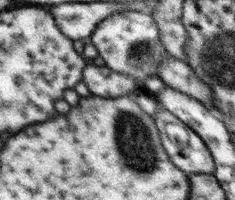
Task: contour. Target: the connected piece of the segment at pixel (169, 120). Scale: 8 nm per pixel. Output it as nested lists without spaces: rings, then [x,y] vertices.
[[[164,108],[154,114],[154,119],[162,137],[162,147],[178,169],[188,176],[214,173],[214,158],[204,140],[193,129]]]

